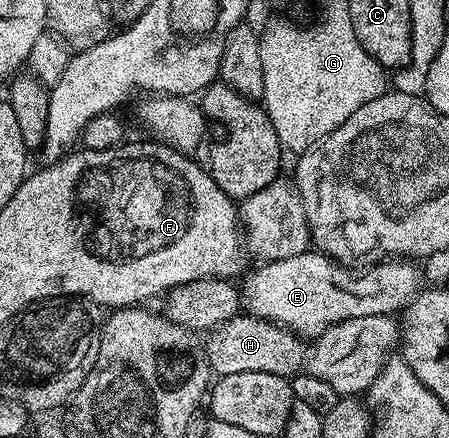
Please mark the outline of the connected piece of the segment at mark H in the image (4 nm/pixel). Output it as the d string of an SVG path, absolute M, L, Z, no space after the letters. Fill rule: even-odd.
M237 316L209 331L204 349L206 361L215 375L236 372L270 372L272 376L290 378L299 373L308 362L308 346L297 334L285 326L266 322L253 316Z

